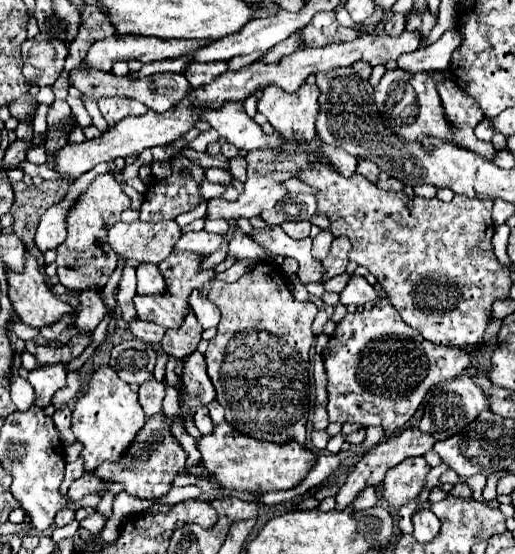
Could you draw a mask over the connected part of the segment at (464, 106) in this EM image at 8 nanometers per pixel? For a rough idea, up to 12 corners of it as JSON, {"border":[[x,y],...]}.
{"border":[[453,80],[437,92],[455,144],[493,162],[493,144],[481,142],[473,128],[483,110]]}

